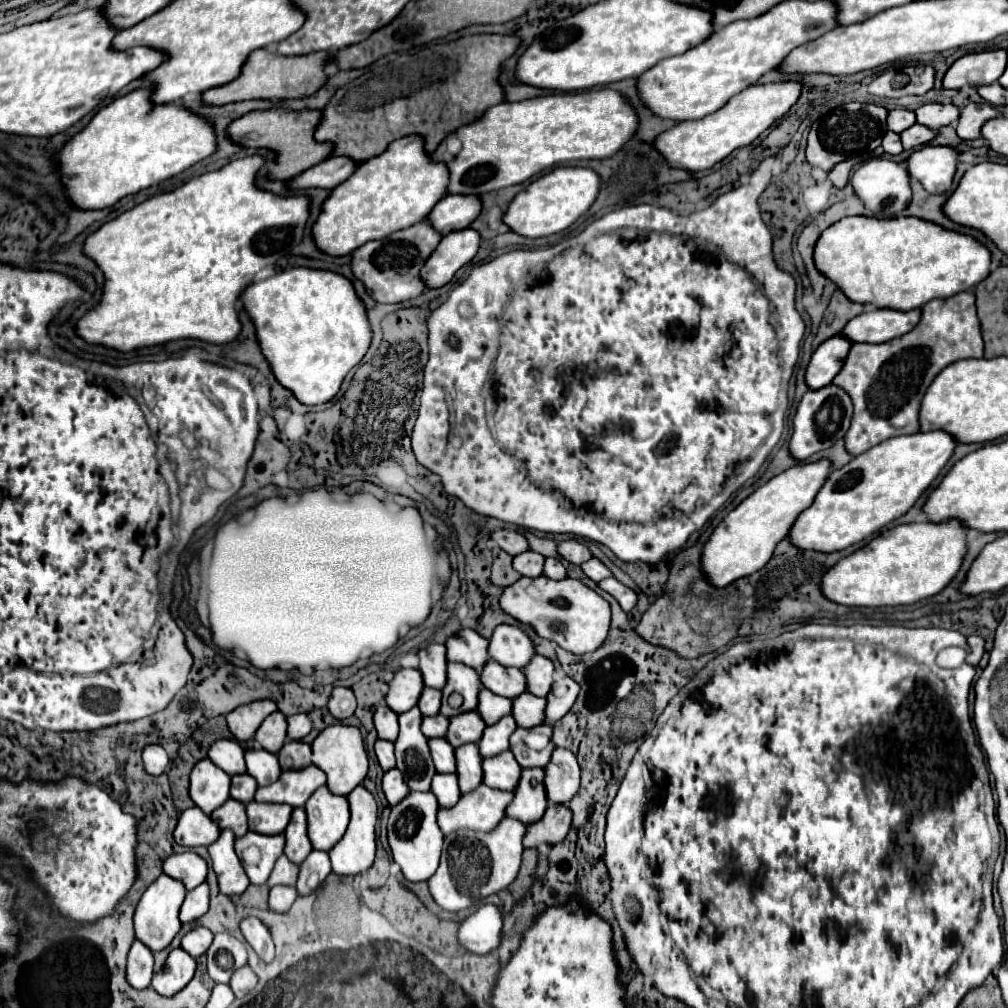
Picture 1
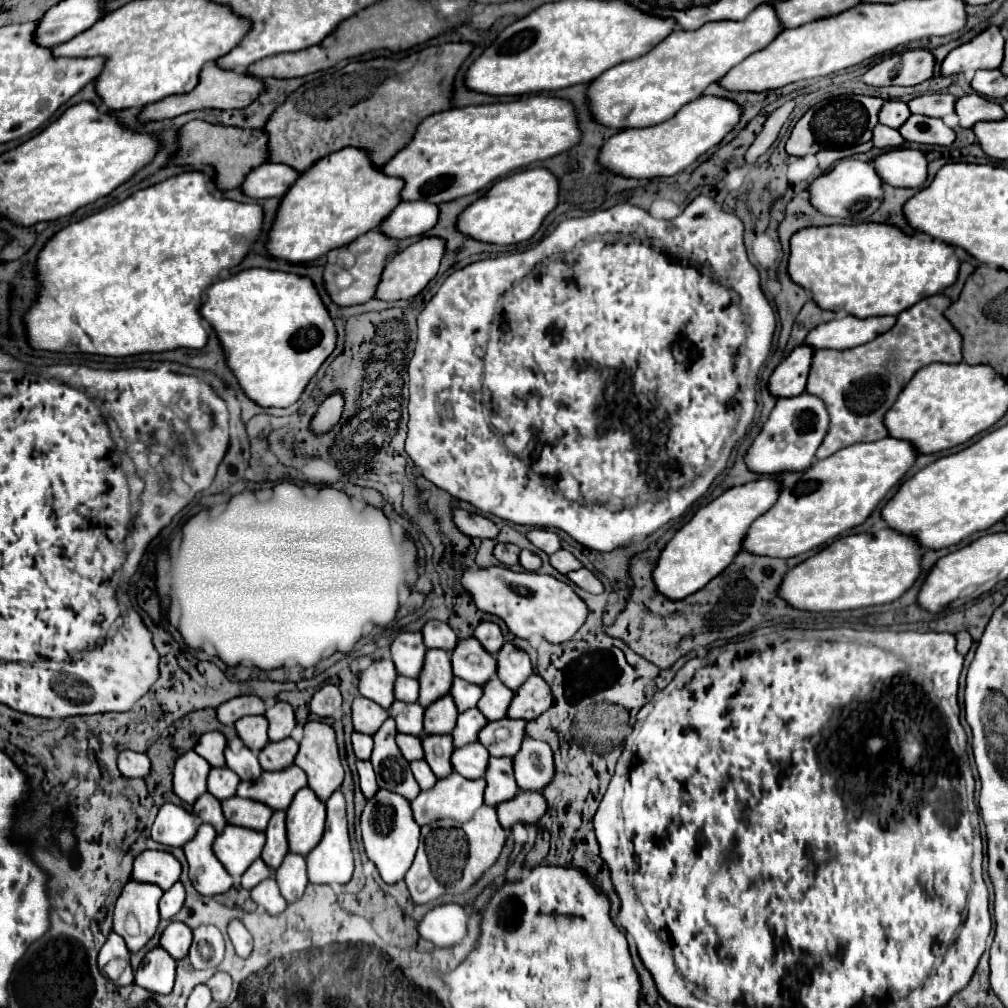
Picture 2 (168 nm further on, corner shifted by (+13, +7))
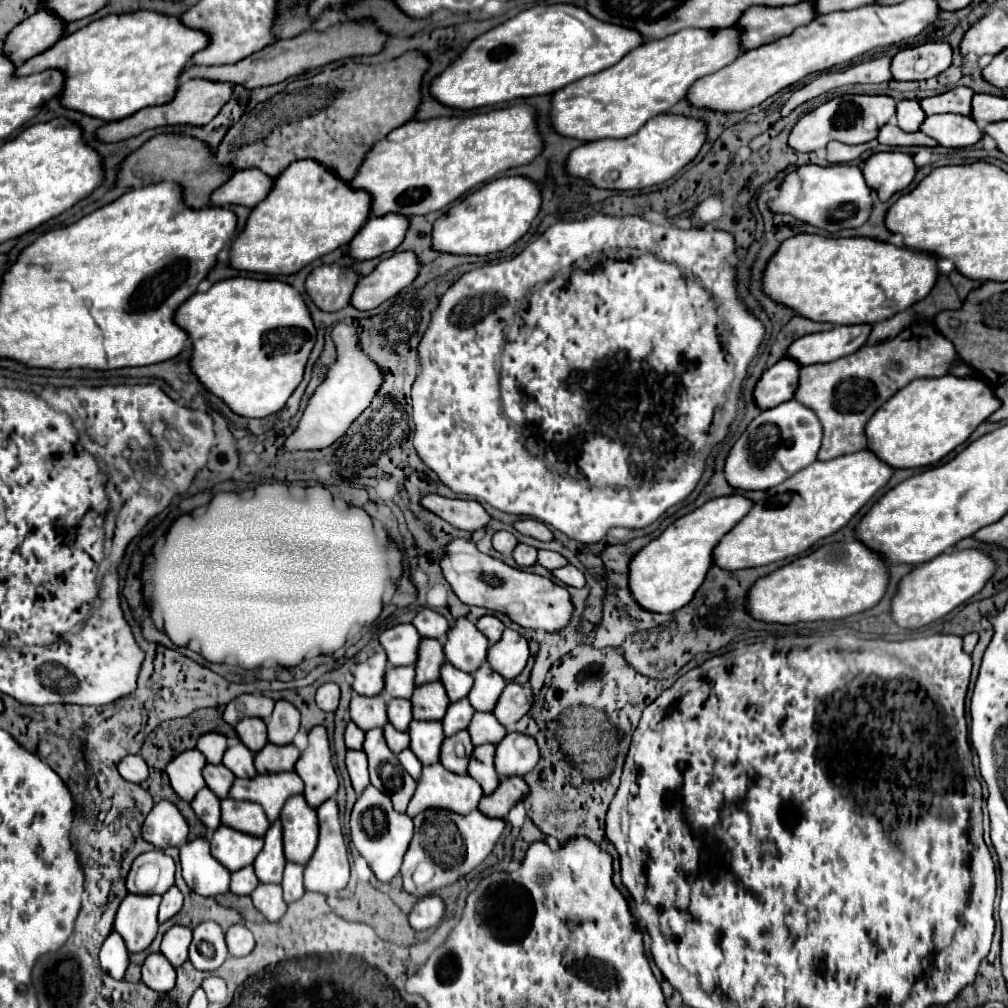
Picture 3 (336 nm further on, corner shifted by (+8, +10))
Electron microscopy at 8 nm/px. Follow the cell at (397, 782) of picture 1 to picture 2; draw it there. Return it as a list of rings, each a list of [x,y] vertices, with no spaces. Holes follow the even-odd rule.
[[[358,760],[358,762],[356,762],[356,768],[358,768],[358,776],[360,776],[360,790],[362,790],[362,794],[364,794],[366,798],[372,798],[372,796],[376,794],[376,790],[378,790],[372,764]]]

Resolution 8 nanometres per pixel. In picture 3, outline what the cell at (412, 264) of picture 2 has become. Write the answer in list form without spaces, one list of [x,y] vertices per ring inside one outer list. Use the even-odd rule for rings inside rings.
[[[401,251],[389,259],[383,259],[371,275],[361,279],[353,293],[351,305],[357,309],[379,307],[383,301],[409,287],[419,277],[419,269],[419,257],[413,251]]]

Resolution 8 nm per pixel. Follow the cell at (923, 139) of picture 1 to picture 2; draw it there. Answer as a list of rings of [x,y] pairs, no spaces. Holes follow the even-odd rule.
[[[910,116],[908,122],[900,126],[900,134],[910,142],[932,146],[950,146],[956,140],[952,128],[948,128],[940,118],[928,116]]]

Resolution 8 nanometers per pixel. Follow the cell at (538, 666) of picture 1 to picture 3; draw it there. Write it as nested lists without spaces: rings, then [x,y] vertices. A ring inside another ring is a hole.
[[[505,629],[499,643],[489,647],[489,665],[507,681],[513,681],[527,665],[529,645],[525,637],[521,637],[513,629]]]

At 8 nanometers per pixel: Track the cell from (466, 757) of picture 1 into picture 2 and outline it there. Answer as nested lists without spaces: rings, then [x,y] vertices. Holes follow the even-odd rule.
[[[424,734],[420,736],[420,742],[424,746],[424,760],[436,774],[436,778],[444,778],[452,772],[450,754],[454,750],[452,736],[450,734]]]

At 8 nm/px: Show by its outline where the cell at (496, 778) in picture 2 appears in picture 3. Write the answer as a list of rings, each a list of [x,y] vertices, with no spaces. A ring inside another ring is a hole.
[[[493,745],[475,747],[473,759],[469,761],[469,775],[481,783],[485,795],[491,795],[499,787],[501,777],[495,769],[495,747]]]

